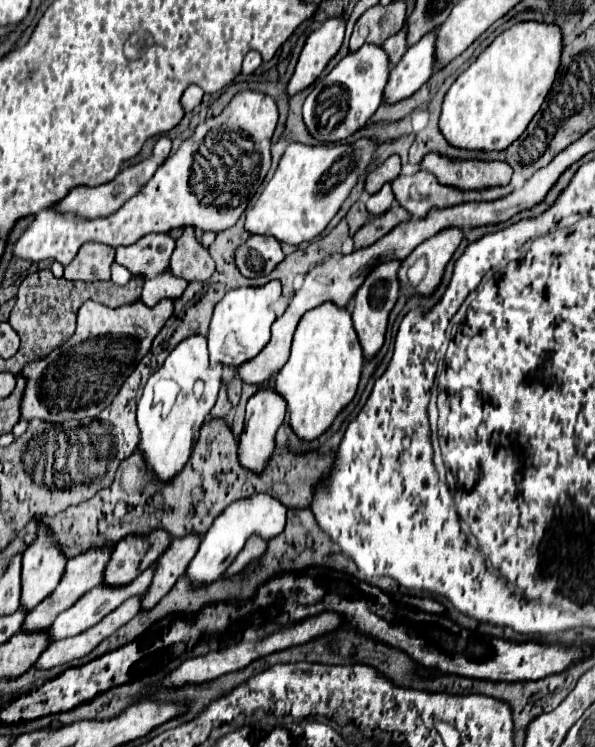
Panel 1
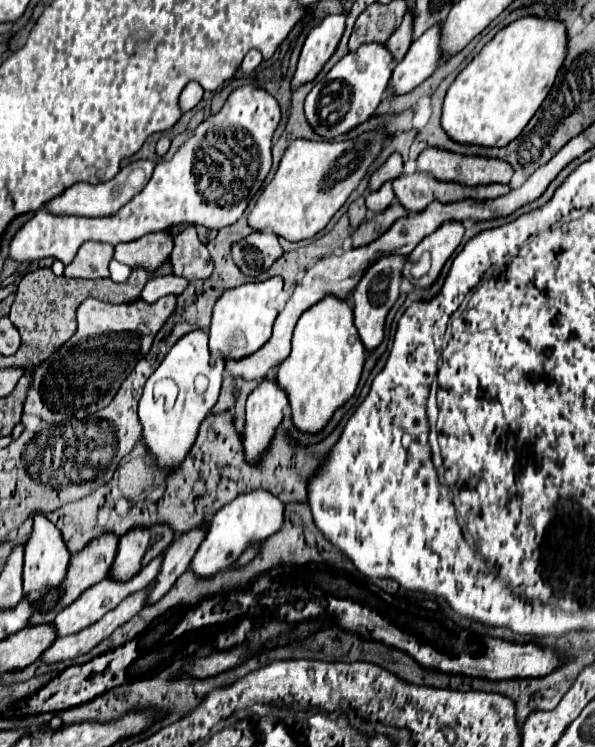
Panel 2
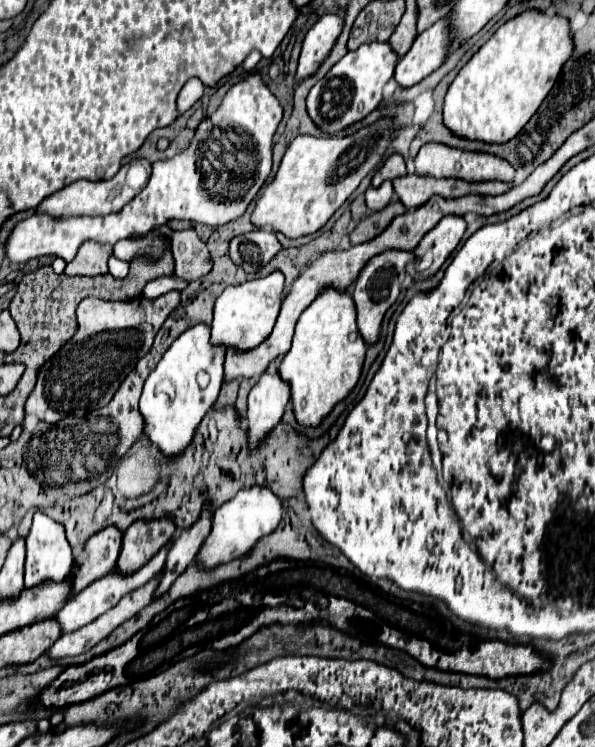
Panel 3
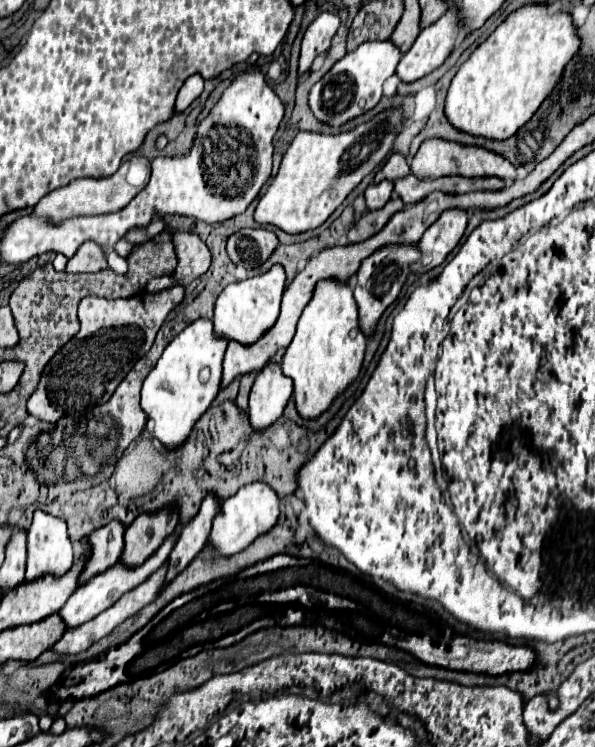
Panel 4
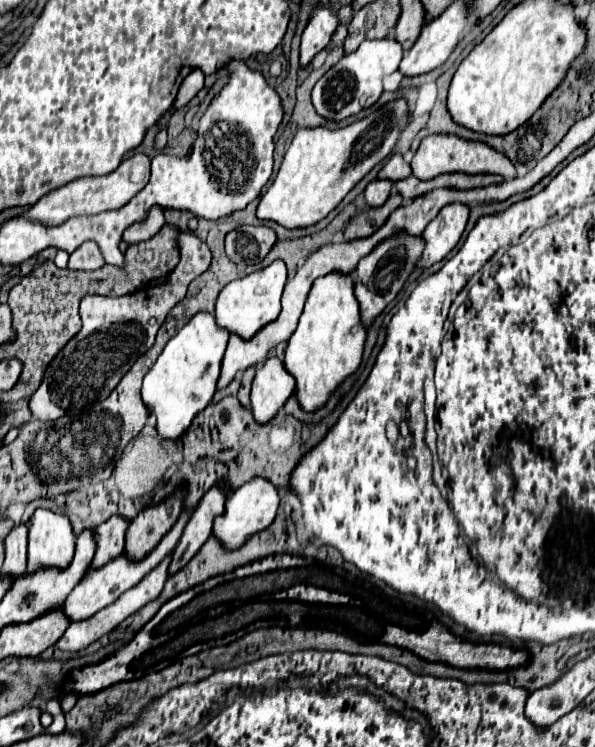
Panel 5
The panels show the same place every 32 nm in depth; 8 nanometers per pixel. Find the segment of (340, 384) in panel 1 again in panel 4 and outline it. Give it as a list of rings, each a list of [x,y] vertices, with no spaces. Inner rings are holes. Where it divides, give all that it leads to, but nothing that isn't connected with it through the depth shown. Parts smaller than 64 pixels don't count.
[[[322,280],[304,308],[292,344],[282,358],[284,376],[294,382],[294,404],[300,418],[316,420],[358,378],[366,350],[366,336],[358,326],[358,308],[350,284]]]

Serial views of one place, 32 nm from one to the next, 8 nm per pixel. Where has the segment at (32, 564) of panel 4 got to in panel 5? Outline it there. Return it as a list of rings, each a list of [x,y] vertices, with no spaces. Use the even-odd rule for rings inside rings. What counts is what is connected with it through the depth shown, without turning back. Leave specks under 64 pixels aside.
[[[38,508],[28,530],[28,574],[36,568],[68,568],[74,556],[74,534],[66,516]]]

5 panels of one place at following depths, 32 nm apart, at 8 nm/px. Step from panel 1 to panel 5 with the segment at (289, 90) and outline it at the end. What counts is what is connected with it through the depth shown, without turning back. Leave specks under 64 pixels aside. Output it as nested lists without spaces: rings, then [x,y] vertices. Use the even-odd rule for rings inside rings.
[[[318,6],[301,36],[299,63],[302,68],[306,68],[312,62],[312,58],[328,46],[336,28],[338,28],[338,16]]]

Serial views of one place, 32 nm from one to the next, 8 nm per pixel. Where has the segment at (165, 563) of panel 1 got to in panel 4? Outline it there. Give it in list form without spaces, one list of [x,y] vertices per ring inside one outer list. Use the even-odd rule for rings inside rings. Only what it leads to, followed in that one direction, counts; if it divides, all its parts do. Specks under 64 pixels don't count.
[[[210,494],[202,502],[200,512],[192,520],[192,524],[186,524],[182,528],[182,534],[178,536],[178,540],[176,540],[170,556],[168,556],[168,572],[166,572],[164,586],[170,584],[170,580],[176,578],[202,552],[202,548],[204,548],[204,544],[208,540],[210,528],[212,528],[212,518],[216,516],[218,510],[220,510],[220,504]]]

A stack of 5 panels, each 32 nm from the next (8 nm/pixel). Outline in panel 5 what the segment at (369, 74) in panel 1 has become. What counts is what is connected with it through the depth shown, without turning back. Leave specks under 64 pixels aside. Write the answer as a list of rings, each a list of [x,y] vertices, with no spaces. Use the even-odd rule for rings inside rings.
[[[392,36],[384,40],[362,42],[356,52],[344,56],[312,88],[312,106],[316,114],[326,120],[340,122],[348,116],[362,112],[364,108],[374,106],[382,94],[384,78],[398,70],[400,60],[402,60],[402,46]]]

